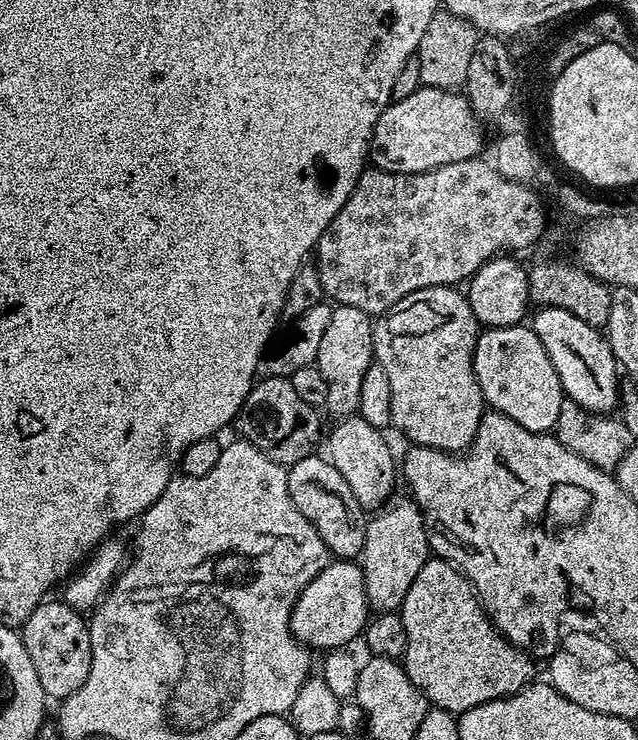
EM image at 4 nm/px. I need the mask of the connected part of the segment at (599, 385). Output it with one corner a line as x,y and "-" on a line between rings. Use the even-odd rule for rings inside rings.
537,307
535,312
530,320
531,330
538,334
542,346
546,346
546,354
550,354
554,370
558,370
565,397
591,412
611,413
620,402
622,372
605,333
582,322
582,318
574,318
570,310

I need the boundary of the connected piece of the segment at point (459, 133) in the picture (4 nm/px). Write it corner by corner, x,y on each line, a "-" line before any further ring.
421,86
410,98
393,100
382,118
378,118
372,135
371,167
394,174
418,174
450,162
477,159
484,148
484,132
479,126
467,95
447,88

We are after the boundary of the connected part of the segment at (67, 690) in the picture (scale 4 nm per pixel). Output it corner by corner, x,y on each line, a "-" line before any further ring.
46,600
21,625
20,633
45,697
61,700
82,686
90,672
92,651
87,621
81,613
62,600

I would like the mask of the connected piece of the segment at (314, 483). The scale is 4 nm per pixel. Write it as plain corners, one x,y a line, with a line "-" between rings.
313,454
294,462
288,468
288,489
294,506
298,506
314,530
318,530
318,538
322,538
329,553
337,560
355,561
366,542
369,517
358,498
354,498
350,486
346,486
346,478
334,470
332,461

